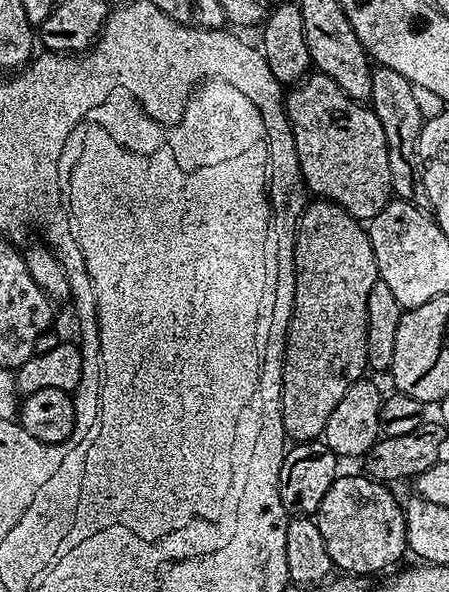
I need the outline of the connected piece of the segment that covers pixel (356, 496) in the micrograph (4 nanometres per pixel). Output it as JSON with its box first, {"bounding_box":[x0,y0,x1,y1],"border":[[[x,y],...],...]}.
{"bounding_box":[317,474,408,576],"border":[[[347,474],[336,477],[334,484],[325,492],[325,500],[321,500],[317,521],[321,528],[321,537],[325,540],[325,548],[329,548],[329,556],[340,571],[351,576],[372,576],[378,570],[386,571],[394,567],[402,554],[408,553],[406,540],[406,516],[400,499],[391,495],[390,485],[377,482],[370,476]]]}

